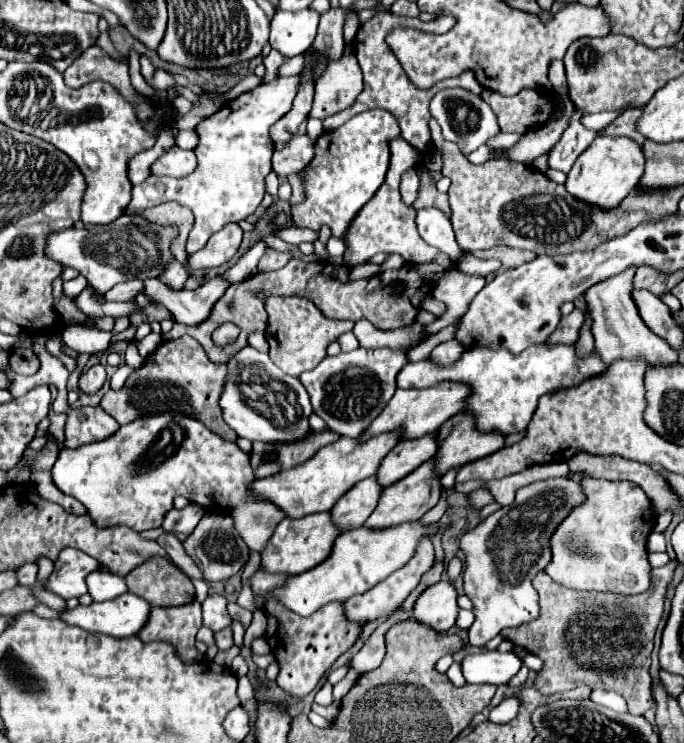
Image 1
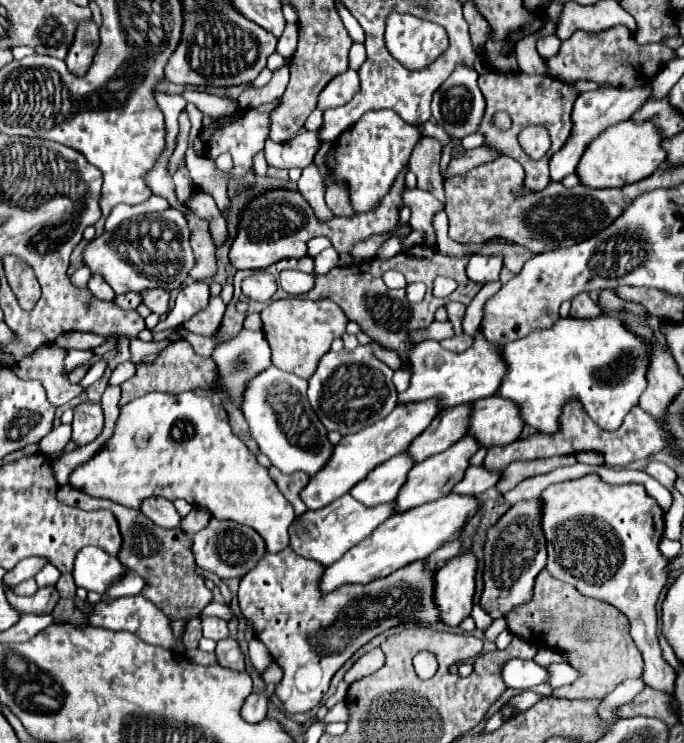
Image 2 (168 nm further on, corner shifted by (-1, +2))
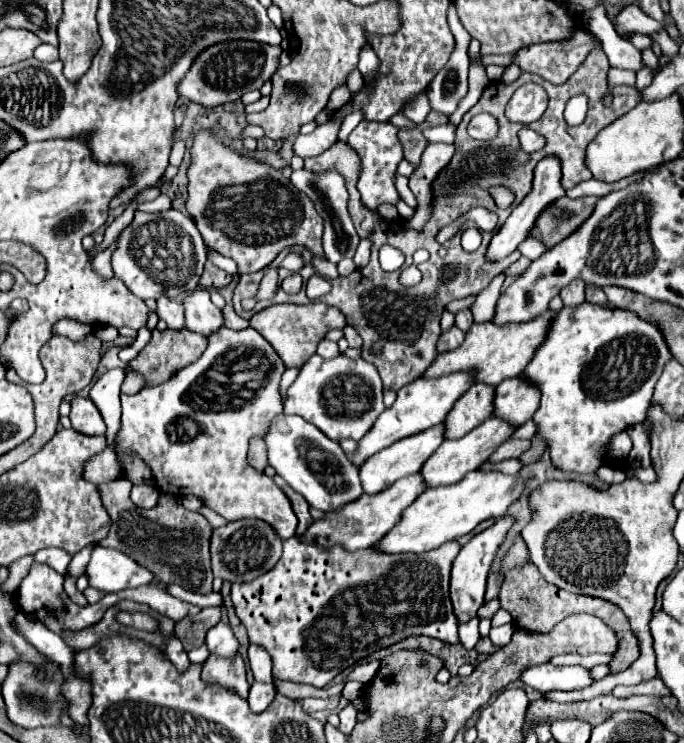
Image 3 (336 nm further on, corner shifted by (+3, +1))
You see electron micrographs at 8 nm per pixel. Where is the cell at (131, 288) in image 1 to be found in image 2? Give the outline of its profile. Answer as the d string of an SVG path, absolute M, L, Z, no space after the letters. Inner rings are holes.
M147 289L147 291L141 291L141 303L147 305L151 311L155 313L165 313L167 311L167 301L169 301L169 293L163 291L163 289Z

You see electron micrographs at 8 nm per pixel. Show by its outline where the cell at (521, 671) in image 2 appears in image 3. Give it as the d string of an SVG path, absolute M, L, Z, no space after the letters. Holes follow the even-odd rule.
M549 662L527 668L521 680L543 694L553 690L581 690L595 682L585 666L553 666Z

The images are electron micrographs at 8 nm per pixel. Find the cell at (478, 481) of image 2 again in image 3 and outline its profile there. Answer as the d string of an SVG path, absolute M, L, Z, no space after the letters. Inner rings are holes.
M511 458L511 460L503 460L499 464L493 464L493 462L485 462L481 466L481 470L501 470L501 472L507 472L507 474L519 474L519 470L523 468L525 464L519 460L519 458Z

